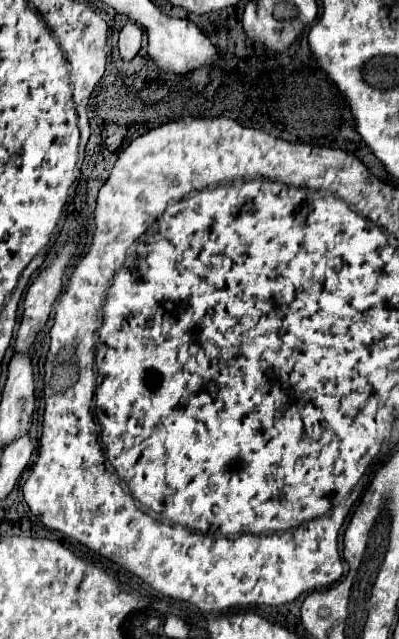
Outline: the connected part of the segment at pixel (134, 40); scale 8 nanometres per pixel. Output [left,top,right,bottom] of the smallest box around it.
[119,23,143,61]

